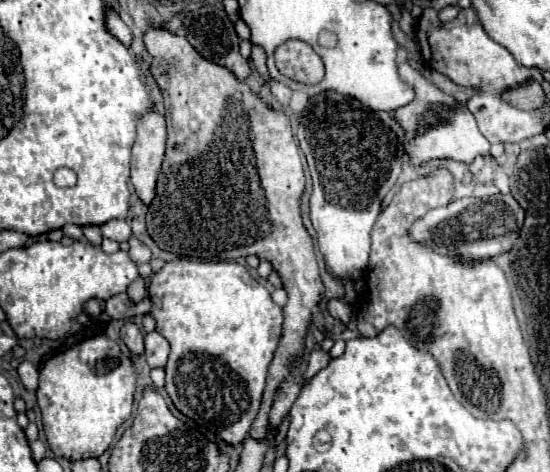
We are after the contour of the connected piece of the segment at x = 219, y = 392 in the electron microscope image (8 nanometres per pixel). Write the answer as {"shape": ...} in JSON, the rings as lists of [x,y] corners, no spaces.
{"shape":[[[182,256],[166,262],[152,276],[148,296],[156,332],[162,334],[172,348],[166,364],[166,390],[170,400],[182,414],[212,430],[218,438],[230,444],[242,442],[258,414],[268,366],[282,336],[282,308],[272,302],[270,290],[252,278],[246,266],[231,260],[196,260]]]}

